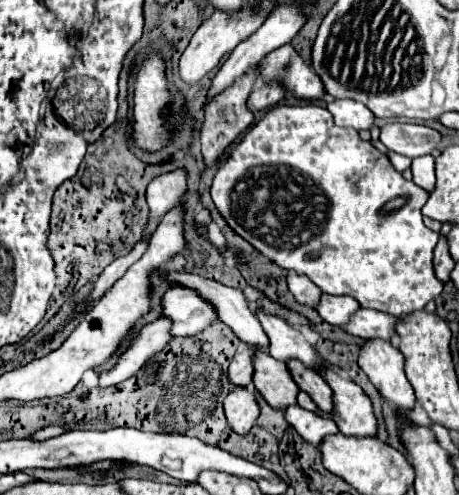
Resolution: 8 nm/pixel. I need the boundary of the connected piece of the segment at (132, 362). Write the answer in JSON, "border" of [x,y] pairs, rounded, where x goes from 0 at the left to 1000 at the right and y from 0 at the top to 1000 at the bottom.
{"border":[[[344,644],[336,653],[314,657],[283,689],[279,705],[257,721],[257,733],[240,749],[222,749],[214,758],[218,782],[257,778],[270,766],[288,762],[309,737],[322,729],[322,721],[336,721],[336,713],[353,709],[362,689],[370,685],[370,648]]]}

